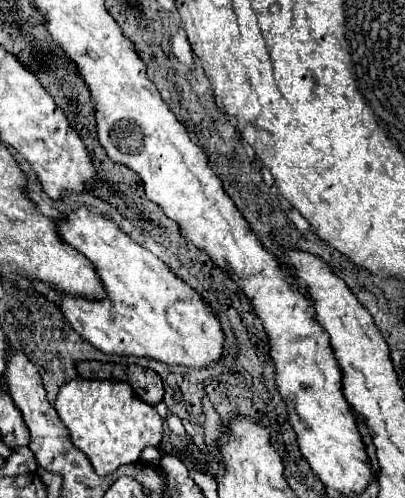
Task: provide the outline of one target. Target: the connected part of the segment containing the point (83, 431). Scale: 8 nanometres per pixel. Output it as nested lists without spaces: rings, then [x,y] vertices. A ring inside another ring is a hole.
[[[73,379],[59,389],[55,409],[69,429],[73,445],[89,457],[97,475],[113,473],[119,465],[137,463],[141,449],[159,445],[163,437],[163,421],[157,411],[141,401],[125,381]]]

